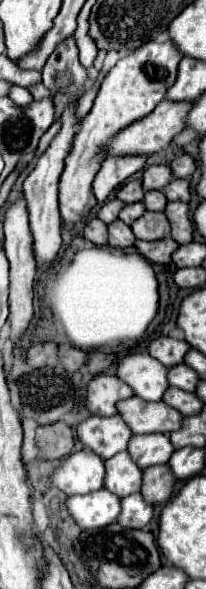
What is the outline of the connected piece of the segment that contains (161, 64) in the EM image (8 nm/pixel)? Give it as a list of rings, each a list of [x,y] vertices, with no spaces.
[[[148,42],[130,56],[118,60],[118,64],[106,74],[98,96],[94,100],[92,110],[80,122],[78,132],[74,136],[72,150],[66,158],[64,172],[58,182],[58,200],[60,200],[60,218],[64,224],[76,224],[90,216],[92,208],[96,206],[94,194],[90,192],[90,184],[94,180],[94,172],[100,168],[98,152],[102,152],[102,144],[114,136],[114,130],[132,124],[148,116],[158,102],[164,100],[166,90],[174,84],[178,74],[178,64],[182,54],[170,42]]]

